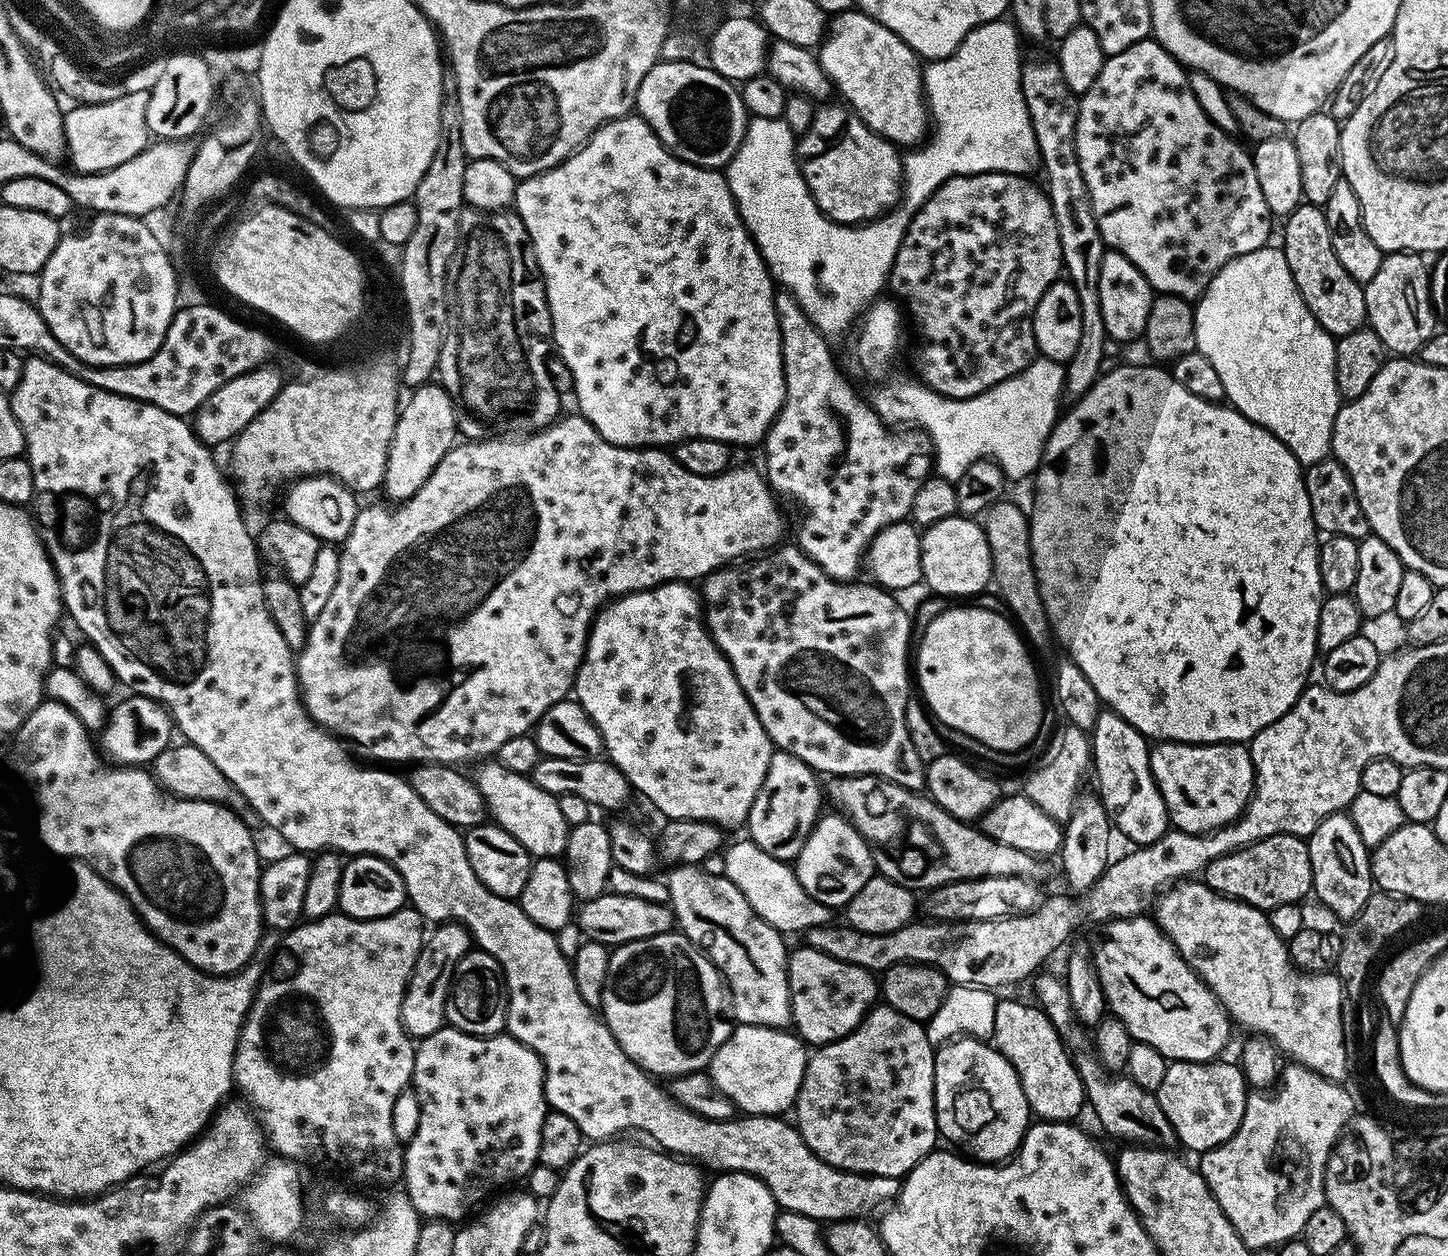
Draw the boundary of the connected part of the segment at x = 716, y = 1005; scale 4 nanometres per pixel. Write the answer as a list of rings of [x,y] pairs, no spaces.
[[[679,930],[663,932],[654,938],[635,940],[629,944],[622,944],[611,949],[608,957],[608,977],[602,997],[602,1019],[629,1058],[653,1077],[668,1076],[667,1078],[675,1078],[685,1076],[691,1072],[705,1071],[708,1065],[712,1063],[718,1046],[722,1046],[722,1042],[726,1042],[726,1038],[733,1030],[733,1025],[724,1021],[724,1012],[726,1016],[726,984],[721,977],[719,968],[708,959],[701,949],[688,941],[688,937],[683,932]]]

